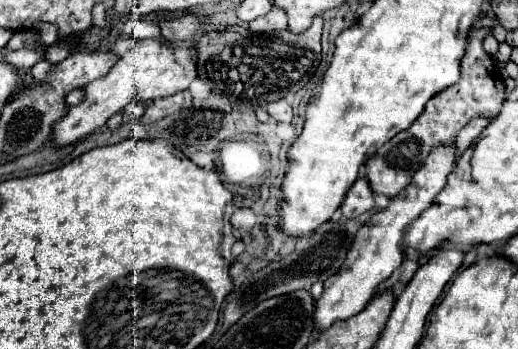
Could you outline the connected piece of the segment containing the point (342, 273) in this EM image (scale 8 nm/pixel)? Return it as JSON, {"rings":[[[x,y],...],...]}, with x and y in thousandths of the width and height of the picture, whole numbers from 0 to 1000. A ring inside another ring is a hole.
{"rings":[[[878,410],[840,421],[840,433],[824,444],[817,479],[797,501],[793,524],[763,570],[755,570],[739,605],[720,610],[712,628],[701,633],[697,656],[685,668],[678,713],[670,719],[666,754],[647,788],[639,788],[624,811],[624,840],[608,862],[604,914],[608,914],[612,954],[624,954],[651,920],[670,920],[674,908],[697,897],[705,874],[716,862],[716,851],[724,845],[728,817],[743,805],[774,759],[778,719],[774,719],[770,691],[778,679],[782,650],[793,633],[801,633],[836,582],[840,559],[863,530],[863,501],[875,490],[878,461],[882,461]]]}

